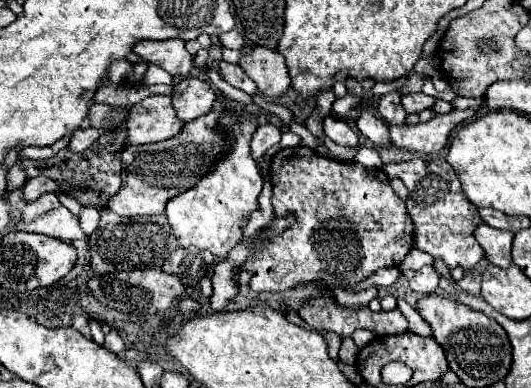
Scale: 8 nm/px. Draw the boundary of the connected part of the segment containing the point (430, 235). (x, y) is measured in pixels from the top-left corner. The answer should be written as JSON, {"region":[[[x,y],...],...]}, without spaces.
{"region":[[[413,158],[399,164],[383,166],[389,176],[397,176],[409,188],[407,210],[415,222],[413,230],[413,244],[419,250],[429,252],[433,258],[443,258],[449,268],[463,266],[465,270],[473,270],[477,262],[485,258],[485,250],[473,238],[477,224],[481,224],[481,216],[477,206],[465,200],[461,192],[461,184],[453,174],[451,166],[445,158],[437,160],[423,160]]]}

